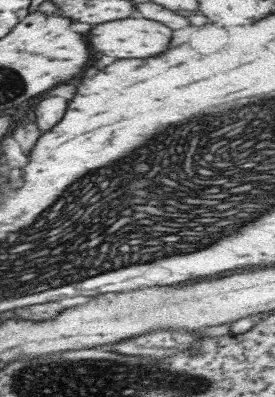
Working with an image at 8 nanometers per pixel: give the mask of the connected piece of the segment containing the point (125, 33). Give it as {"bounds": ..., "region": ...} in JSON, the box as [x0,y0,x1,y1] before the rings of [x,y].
{"bounds":[87,18,171,58],"region":[[[123,18],[115,22],[103,22],[89,30],[87,42],[101,54],[111,58],[149,58],[163,52],[169,44],[171,30],[159,22],[145,20],[145,18]]]}

